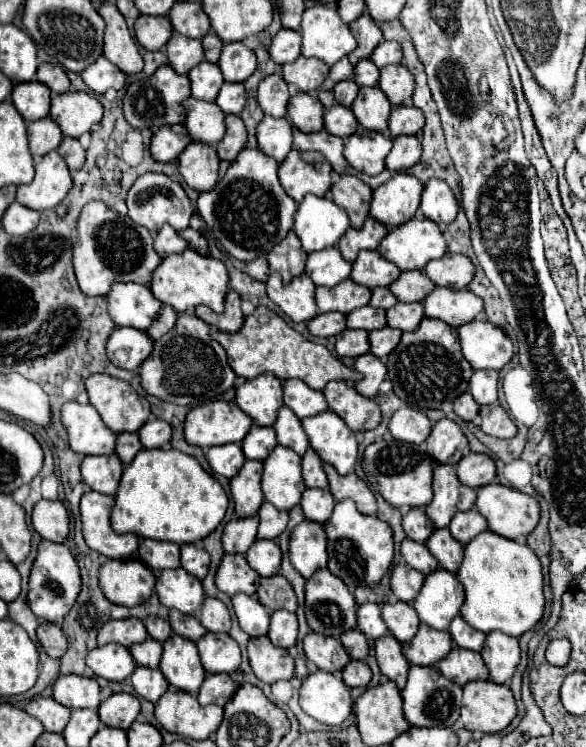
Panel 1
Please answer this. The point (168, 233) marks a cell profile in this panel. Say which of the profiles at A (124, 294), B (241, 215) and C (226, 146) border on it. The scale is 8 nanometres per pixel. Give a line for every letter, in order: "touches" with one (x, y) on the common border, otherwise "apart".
A: apart
B: apart
C: apart

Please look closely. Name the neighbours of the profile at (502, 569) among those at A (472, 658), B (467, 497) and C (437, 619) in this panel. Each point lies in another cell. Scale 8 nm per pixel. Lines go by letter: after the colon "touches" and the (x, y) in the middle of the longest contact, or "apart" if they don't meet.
A: apart
B: apart
C: touches (464, 592)

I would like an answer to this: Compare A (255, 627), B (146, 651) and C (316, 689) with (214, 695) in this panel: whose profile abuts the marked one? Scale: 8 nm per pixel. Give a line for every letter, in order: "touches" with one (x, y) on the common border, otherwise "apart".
A: apart
B: apart
C: apart

